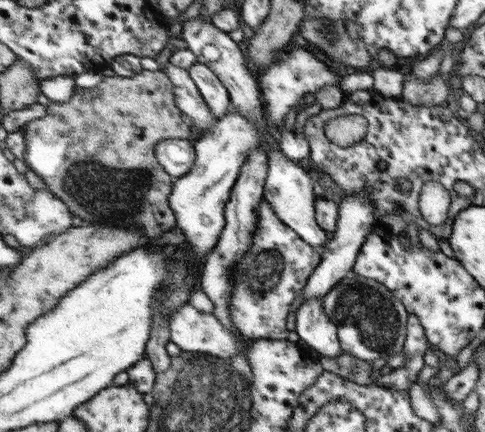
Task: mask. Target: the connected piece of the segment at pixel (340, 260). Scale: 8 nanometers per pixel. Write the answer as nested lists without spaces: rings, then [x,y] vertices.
[[[366,192],[344,197],[339,204],[339,222],[336,224],[336,230],[328,238],[328,243],[322,245],[323,259],[320,260],[320,266],[312,272],[307,284],[302,288],[303,302],[306,299],[322,298],[332,287],[341,284],[341,280],[348,276],[366,237],[372,232],[372,226],[377,225],[374,211],[376,211],[374,204],[370,202]]]

